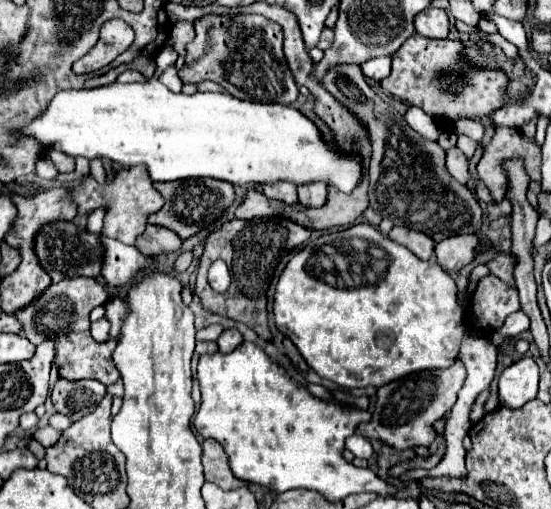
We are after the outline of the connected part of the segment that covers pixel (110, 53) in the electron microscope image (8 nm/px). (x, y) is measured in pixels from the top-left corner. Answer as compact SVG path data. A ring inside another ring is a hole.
M110 19L100 27L100 39L90 53L80 57L72 65L76 75L84 75L110 65L120 53L124 53L134 40L133 29L120 19Z

